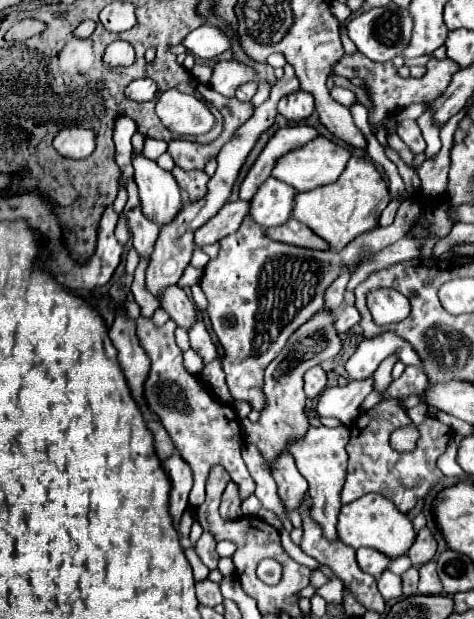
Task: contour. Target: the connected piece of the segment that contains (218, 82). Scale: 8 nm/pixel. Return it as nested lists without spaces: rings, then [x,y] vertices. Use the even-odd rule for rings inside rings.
[[[231,58],[231,60],[219,60],[215,64],[209,86],[227,98],[233,98],[237,86],[241,86],[245,82],[257,82],[257,80],[259,80],[259,76],[251,66]]]

